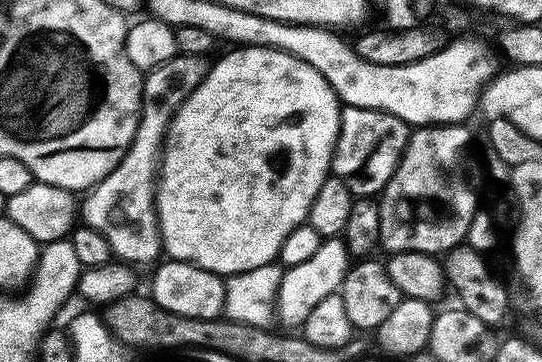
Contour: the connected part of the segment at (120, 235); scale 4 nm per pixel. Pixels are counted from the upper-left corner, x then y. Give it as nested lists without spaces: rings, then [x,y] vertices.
[[[179,53],[145,76],[142,84],[142,119],[138,123],[138,132],[134,135],[134,144],[126,150],[126,155],[119,161],[117,169],[108,173],[108,177],[104,177],[101,183],[85,196],[85,226],[104,233],[111,252],[121,262],[131,265],[150,262],[153,264],[159,258],[158,251],[160,255],[163,250],[154,205],[156,164],[160,159],[166,128],[170,126],[170,120],[178,106],[202,84],[202,78],[208,70],[206,62],[201,55]]]

